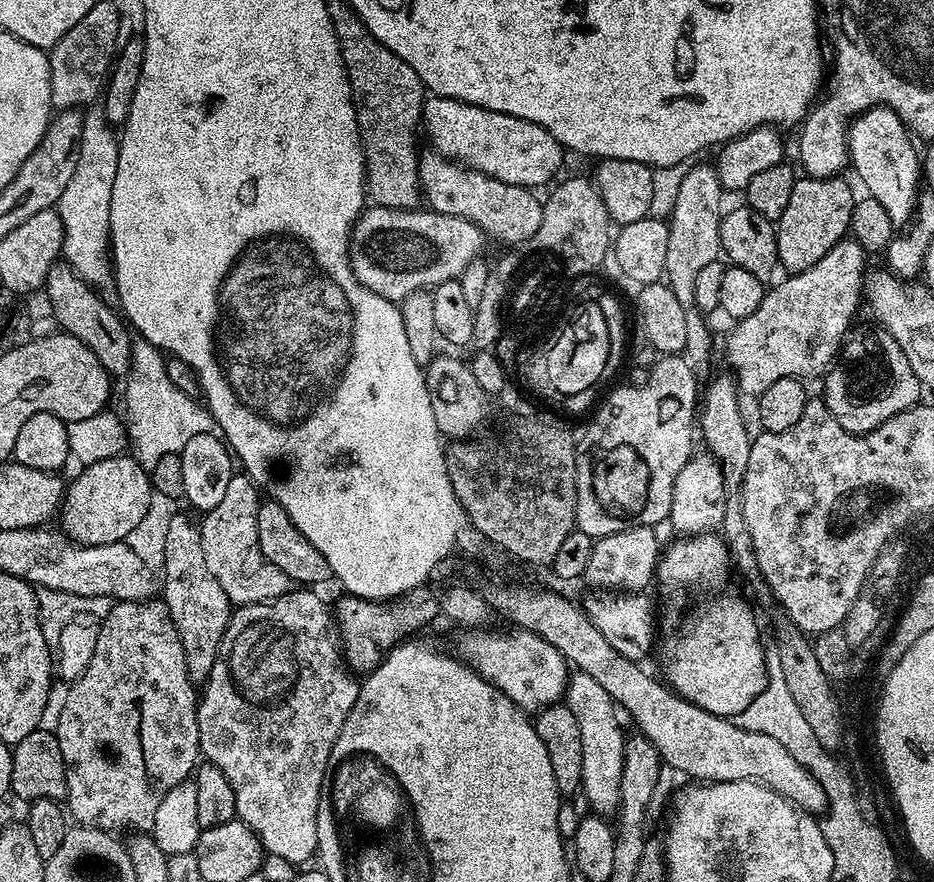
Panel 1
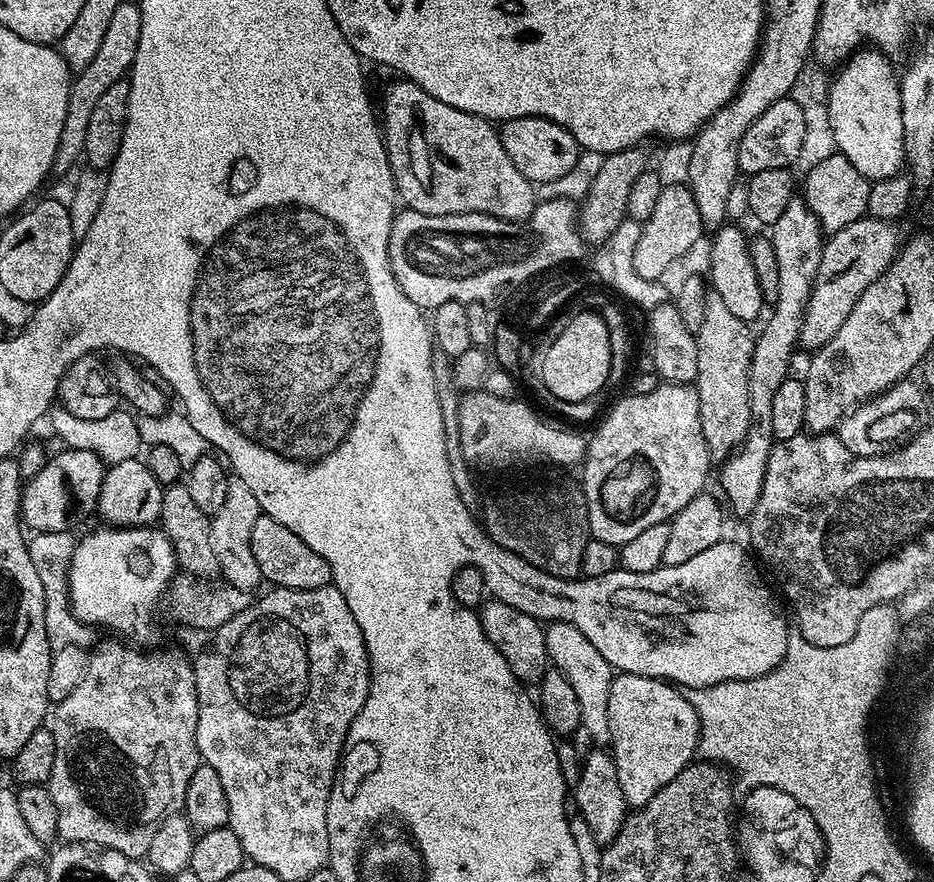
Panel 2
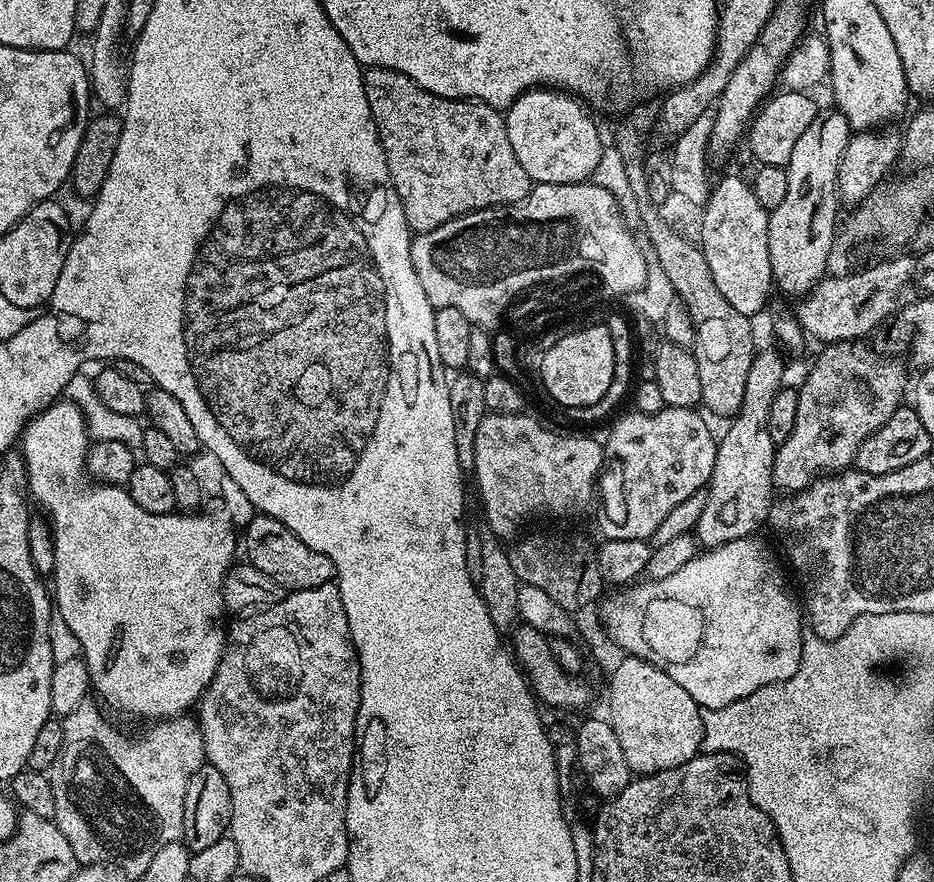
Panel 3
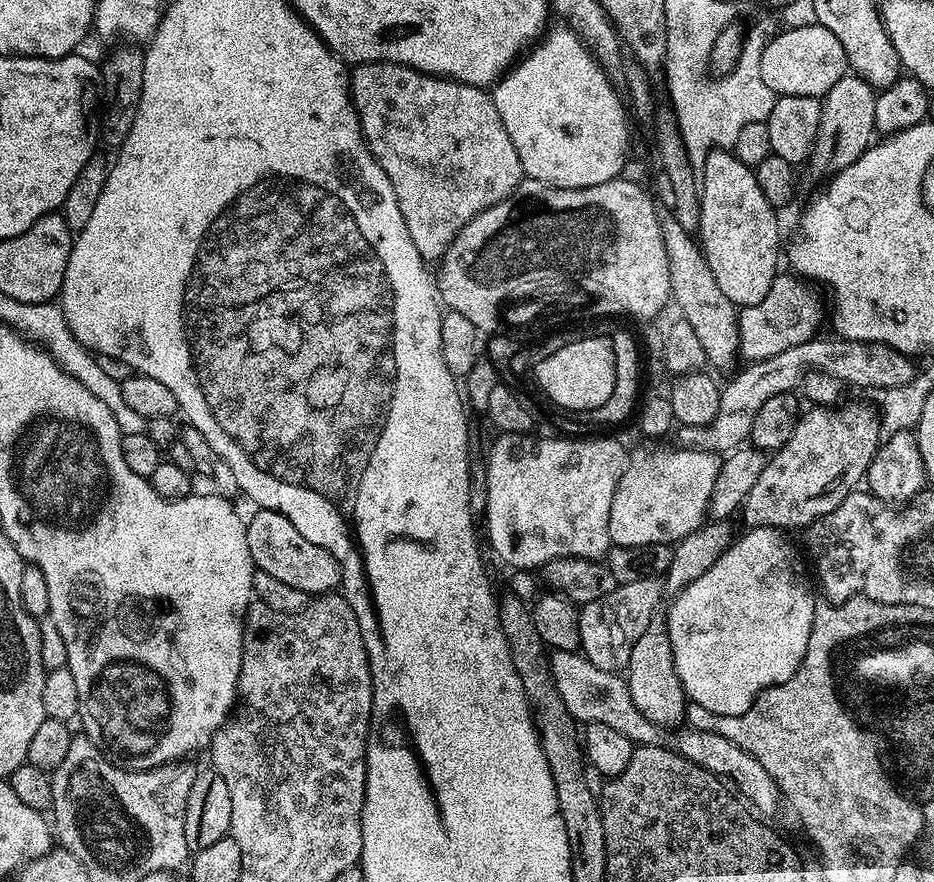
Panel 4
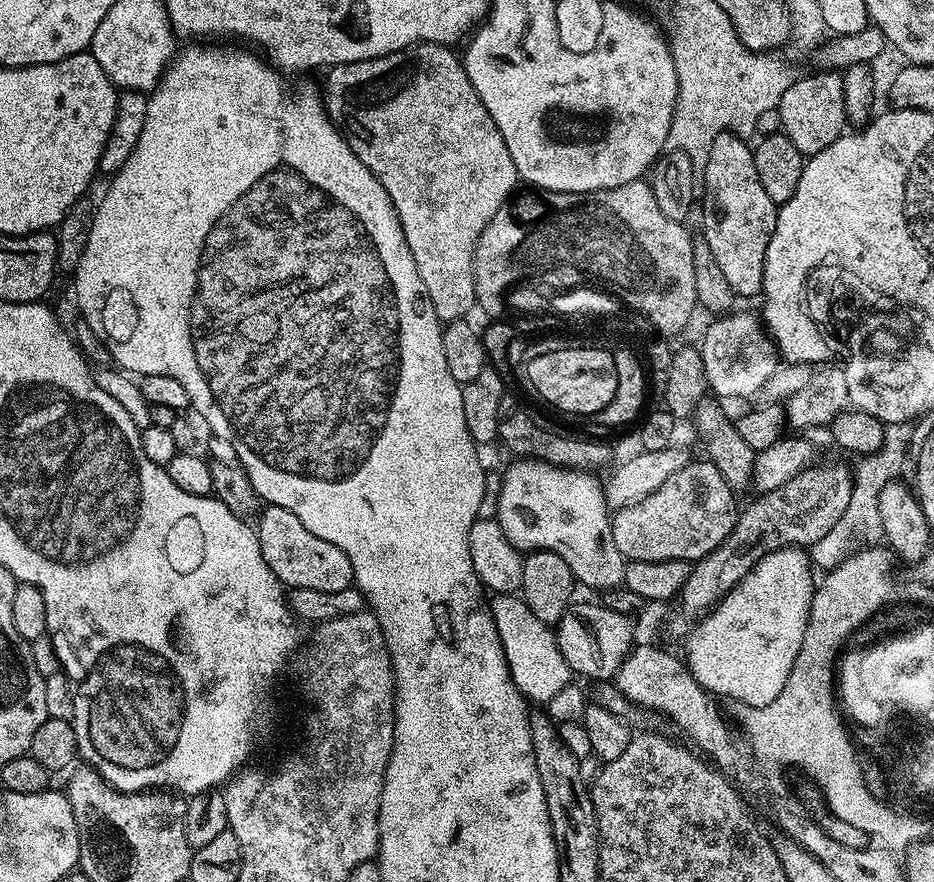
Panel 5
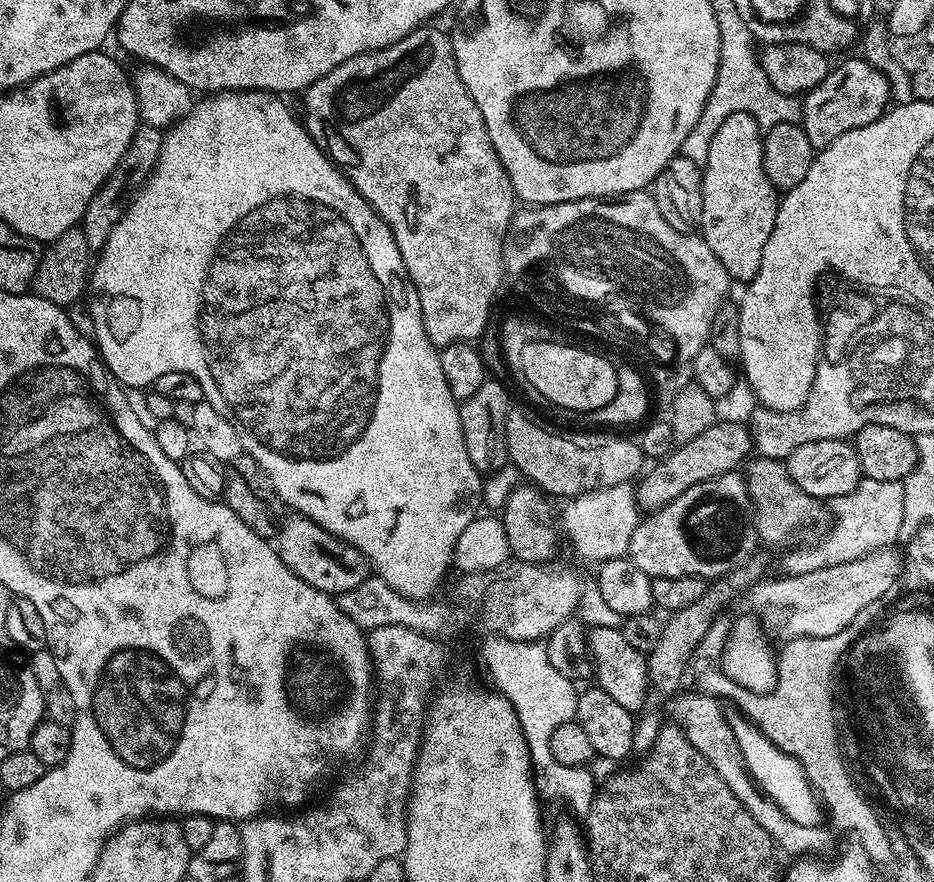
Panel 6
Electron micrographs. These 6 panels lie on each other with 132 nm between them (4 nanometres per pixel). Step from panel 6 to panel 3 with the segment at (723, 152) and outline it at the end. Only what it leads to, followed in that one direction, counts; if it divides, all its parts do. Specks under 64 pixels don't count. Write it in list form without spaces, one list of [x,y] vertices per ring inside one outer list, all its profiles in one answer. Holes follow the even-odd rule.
[[[724,176],[720,181],[712,184],[712,192],[708,201],[702,206],[704,217],[700,220],[700,236],[698,243],[704,251],[706,262],[710,265],[710,275],[718,285],[718,290],[738,314],[749,318],[756,318],[760,311],[767,309],[770,297],[774,292],[772,271],[770,270],[770,242],[768,241],[768,213],[762,203],[755,198],[751,183],[740,176]]]

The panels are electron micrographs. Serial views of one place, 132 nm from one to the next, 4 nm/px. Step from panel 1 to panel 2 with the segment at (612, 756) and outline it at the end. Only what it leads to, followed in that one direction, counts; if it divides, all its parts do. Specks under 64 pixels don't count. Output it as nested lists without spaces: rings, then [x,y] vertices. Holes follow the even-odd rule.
[[[551,621],[545,627],[544,641],[546,642],[548,659],[553,667],[566,674],[566,682],[574,690],[578,698],[578,707],[582,710],[580,727],[597,745],[609,743],[609,715],[606,714],[607,702],[610,697],[611,682],[614,670],[610,662],[606,662],[602,654],[594,649],[590,640],[571,621]]]

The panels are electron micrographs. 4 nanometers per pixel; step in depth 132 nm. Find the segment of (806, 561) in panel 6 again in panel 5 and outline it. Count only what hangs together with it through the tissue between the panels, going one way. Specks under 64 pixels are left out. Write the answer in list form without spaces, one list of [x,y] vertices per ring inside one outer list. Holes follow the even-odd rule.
[[[911,423],[890,424],[884,430],[884,444],[874,454],[865,456],[854,468],[854,483],[850,494],[850,506],[846,506],[846,514],[840,519],[840,525],[828,537],[811,549],[810,559],[817,569],[829,570],[841,560],[851,556],[865,542],[876,542],[881,539],[880,514],[878,498],[888,484],[897,479],[896,476],[904,468],[904,451],[912,440]]]

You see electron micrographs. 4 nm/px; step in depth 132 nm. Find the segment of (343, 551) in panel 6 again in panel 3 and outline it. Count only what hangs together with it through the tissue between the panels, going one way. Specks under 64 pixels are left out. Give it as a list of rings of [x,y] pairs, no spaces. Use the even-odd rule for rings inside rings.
[[[263,514],[253,516],[250,523],[243,525],[242,548],[243,551],[244,548],[248,551],[247,563],[262,570],[262,574],[270,574],[270,578],[274,578],[274,582],[278,582],[280,587],[288,592],[320,588],[323,584],[333,583],[336,575],[334,562],[330,562],[330,558],[326,558],[326,554],[318,554],[318,550],[310,550],[310,546],[306,546],[306,542],[302,542],[302,538],[298,538],[298,534],[294,534],[286,525],[278,522],[278,518],[270,518]]]

